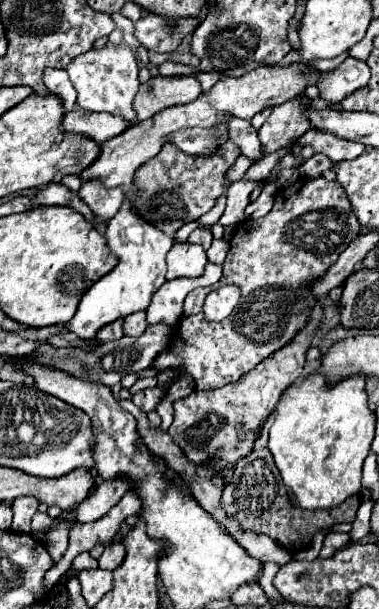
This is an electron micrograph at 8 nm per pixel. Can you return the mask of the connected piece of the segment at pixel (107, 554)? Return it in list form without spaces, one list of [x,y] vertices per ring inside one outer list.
[[[113,541],[113,545],[107,545],[107,547],[105,547],[105,551],[103,551],[103,555],[97,559],[97,563],[99,563],[101,569],[109,569],[109,571],[113,571],[115,567],[121,565],[123,557],[125,557],[125,549],[123,549],[123,545],[121,545],[119,541]]]

